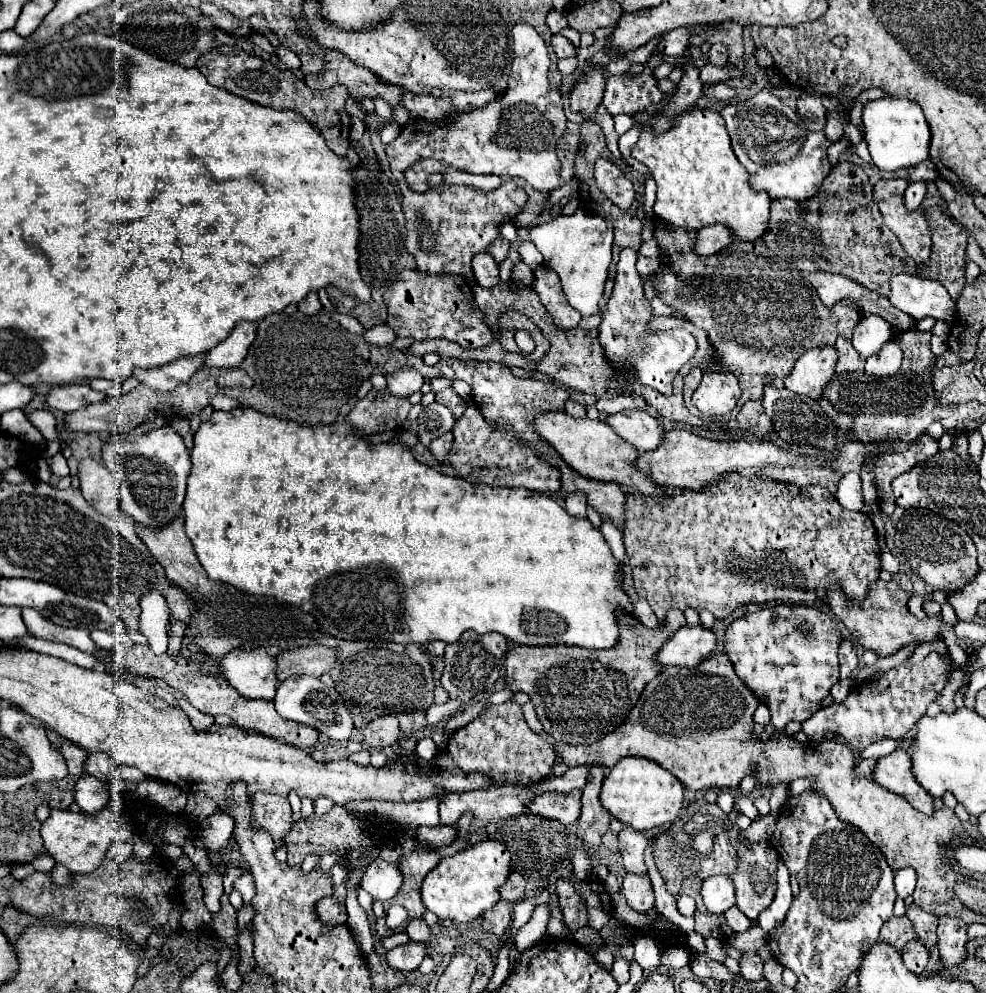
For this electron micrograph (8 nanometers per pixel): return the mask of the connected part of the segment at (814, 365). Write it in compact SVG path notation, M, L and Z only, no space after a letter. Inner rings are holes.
M830 345L806 351L794 363L792 373L784 381L784 387L800 395L820 399L824 387L834 377L834 367L838 361L836 357L838 357L838 351L836 347L830 347Z

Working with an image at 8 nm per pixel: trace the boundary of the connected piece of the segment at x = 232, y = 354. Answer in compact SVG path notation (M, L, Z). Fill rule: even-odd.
M250 321L236 323L228 339L208 353L206 367L238 367L244 361L248 347L252 345L254 339L256 339L256 323Z

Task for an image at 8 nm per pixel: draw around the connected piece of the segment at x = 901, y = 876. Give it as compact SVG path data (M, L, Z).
M904 867L904 869L896 871L894 885L896 885L896 893L900 899L906 899L908 895L912 895L914 885L916 885L916 875L912 873L912 867Z

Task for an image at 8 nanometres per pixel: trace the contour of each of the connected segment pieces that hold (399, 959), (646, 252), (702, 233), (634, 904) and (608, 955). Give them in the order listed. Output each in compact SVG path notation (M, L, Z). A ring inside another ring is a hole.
M408 941L402 947L390 949L386 961L394 971L416 971L426 957L430 957L430 951L424 943Z
M656 239L644 241L642 247L640 247L640 255L644 255L644 257L656 257L656 259L662 261L662 255L658 255L658 241Z
M712 225L712 227L704 227L696 233L696 243L694 249L698 251L698 255L708 257L712 253L716 253L718 249L726 247L728 243L732 243L734 239L728 233L730 229L724 225Z
M626 873L622 893L626 895L628 905L638 913L648 913L654 907L654 891L648 875Z
M602 947L602 949L594 955L594 959L600 963L600 967L604 967L606 971L610 971L610 969L612 969L612 963L614 963L614 953L612 953L610 947Z

